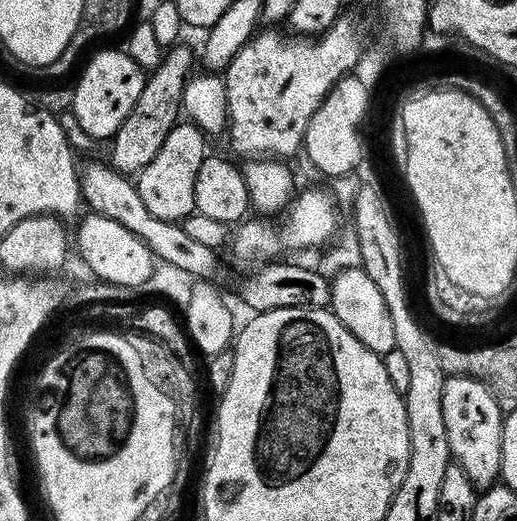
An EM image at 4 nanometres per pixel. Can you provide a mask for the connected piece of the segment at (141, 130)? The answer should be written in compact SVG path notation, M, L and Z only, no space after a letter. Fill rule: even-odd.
M176 43L164 51L167 53L164 54L163 61L152 72L149 72L143 81L141 98L137 98L133 110L129 110L125 122L121 122L121 126L109 141L110 165L124 175L137 174L147 166L160 150L161 142L165 142L165 138L169 138L169 130L173 130L173 126L180 119L183 91L187 85L189 73L192 71L190 68L194 66L195 60L197 64L196 49L194 52L189 45L183 43Z

